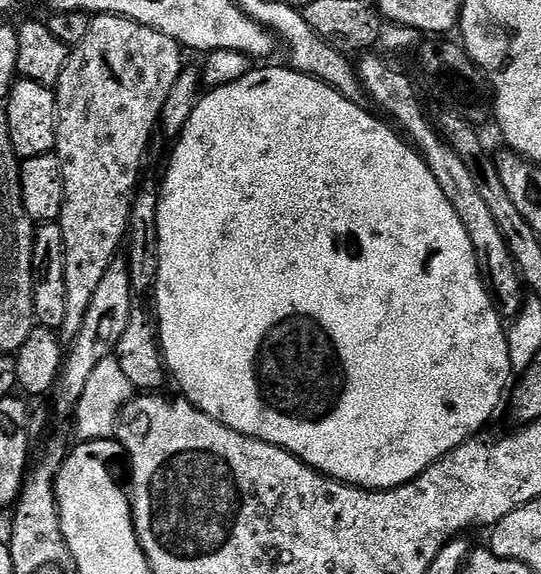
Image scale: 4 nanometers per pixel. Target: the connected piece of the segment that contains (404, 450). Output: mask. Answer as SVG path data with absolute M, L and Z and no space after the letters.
M268 66L265 70L253 68L246 76L242 76L242 80L234 80L234 84L217 86L209 89L207 93L197 101L194 112L190 112L190 120L186 120L180 137L175 139L173 146L176 147L173 148L172 159L164 170L164 183L162 181L159 183L156 199L158 276L154 287L154 295L156 294L154 318L158 323L160 353L164 355L164 364L171 381L173 378L180 385L179 393L193 402L199 410L206 412L206 416L218 420L234 432L242 432L246 436L269 442L290 452L295 458L301 458L307 466L314 467L327 478L337 478L340 482L347 482L349 486L361 486L363 490L395 490L397 486L413 482L427 466L434 464L440 458L445 458L454 448L458 448L469 438L477 437L483 431L480 429L495 416L500 401L503 398L505 401L506 391L509 389L508 377L513 377L514 374L505 323L494 308L494 304L490 304L490 296L478 272L474 244L470 244L470 236L466 236L466 228L462 228L462 220L458 220L458 212L454 212L442 188L438 188L438 180L434 180L434 172L430 172L424 159L383 117L375 113L367 114L369 111L365 107L346 100L346 96L334 92L334 88L322 84L317 78L299 74L291 68L283 70L280 66Z

